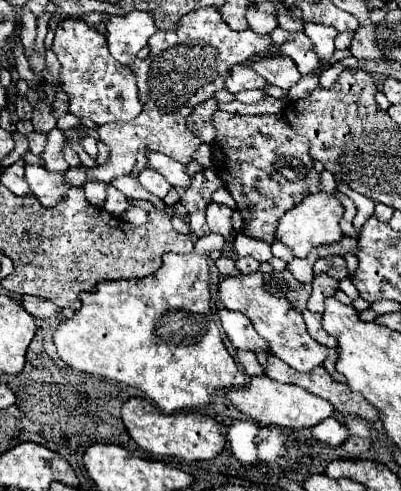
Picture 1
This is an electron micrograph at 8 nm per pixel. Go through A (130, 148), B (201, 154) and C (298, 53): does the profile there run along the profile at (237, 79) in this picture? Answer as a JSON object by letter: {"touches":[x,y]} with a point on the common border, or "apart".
{"A":{"touches":[230,71]},"B":"apart","C":"apart"}

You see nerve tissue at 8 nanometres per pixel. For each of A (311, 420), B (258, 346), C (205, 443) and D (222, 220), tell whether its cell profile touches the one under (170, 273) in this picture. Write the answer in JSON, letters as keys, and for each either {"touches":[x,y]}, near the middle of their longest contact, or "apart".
{"A":{"touches":[237,386]},"B":{"touches":[218,322]},"C":{"touches":[163,410]},"D":{"touches":[219,234]}}

